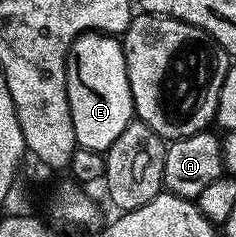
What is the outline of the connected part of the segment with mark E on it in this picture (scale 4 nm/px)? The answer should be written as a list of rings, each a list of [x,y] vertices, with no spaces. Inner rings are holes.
[[[85,31],[74,38],[66,60],[66,90],[80,149],[105,154],[120,137],[120,131],[135,120],[126,56],[117,36],[105,31]]]

